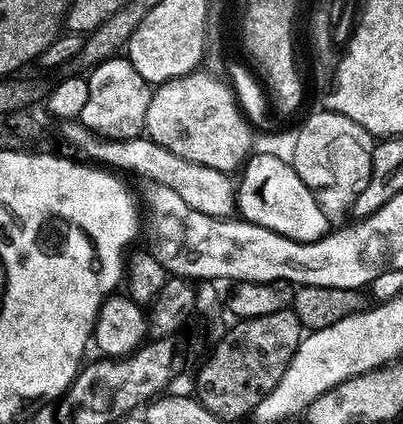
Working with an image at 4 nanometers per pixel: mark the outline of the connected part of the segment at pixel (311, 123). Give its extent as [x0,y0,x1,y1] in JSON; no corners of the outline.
[290,108,376,194]

